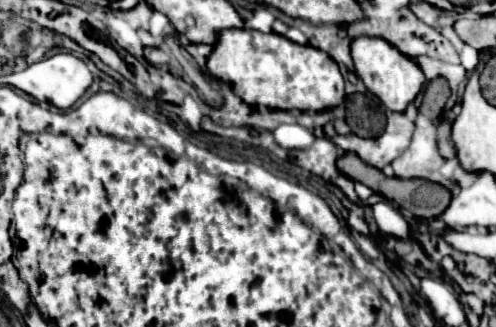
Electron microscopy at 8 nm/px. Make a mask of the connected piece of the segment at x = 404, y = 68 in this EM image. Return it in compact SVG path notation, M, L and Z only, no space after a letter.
M360 36L352 44L352 60L356 68L356 76L364 82L364 86L380 98L380 102L392 112L404 112L406 106L418 96L418 92L426 84L424 72L416 66L416 62L404 54L400 54L394 46L388 46L382 38Z

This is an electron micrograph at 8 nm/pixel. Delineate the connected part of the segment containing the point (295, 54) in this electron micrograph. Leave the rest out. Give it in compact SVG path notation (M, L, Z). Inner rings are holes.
M220 30L218 40L208 56L206 62L208 72L230 84L232 92L242 98L246 104L250 106L266 106L272 110L326 110L326 108L334 108L344 100L344 78L336 66L336 62L324 54L322 50L316 50L312 46L300 46L290 42L288 38L280 36L280 34L264 34L258 30Z

